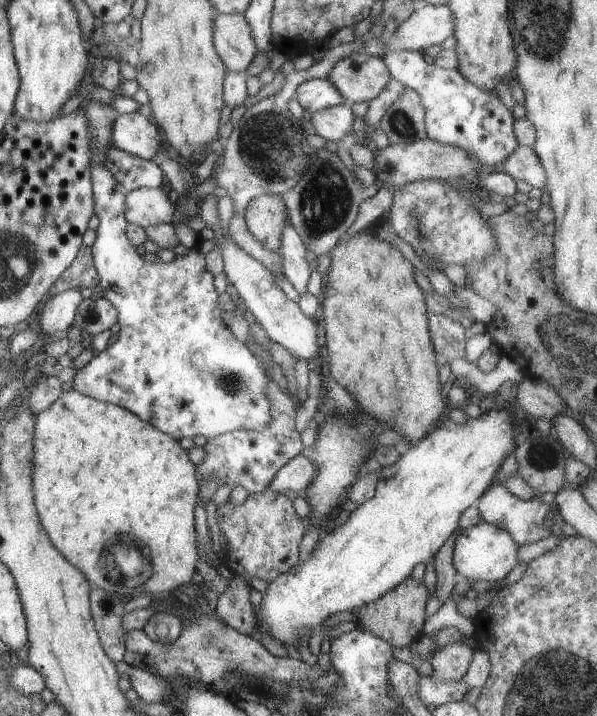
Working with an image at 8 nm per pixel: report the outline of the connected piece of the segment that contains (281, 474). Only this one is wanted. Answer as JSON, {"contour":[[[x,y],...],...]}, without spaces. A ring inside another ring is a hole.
{"contour":[[[301,454],[287,462],[269,484],[269,489],[278,493],[280,490],[292,492],[306,492],[310,482],[316,476],[316,464]]]}

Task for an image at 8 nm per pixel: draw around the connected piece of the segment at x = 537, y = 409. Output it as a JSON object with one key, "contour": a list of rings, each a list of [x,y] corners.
{"contour":[[[524,376],[519,382],[518,401],[534,418],[554,418],[567,407],[560,393],[538,378]]]}

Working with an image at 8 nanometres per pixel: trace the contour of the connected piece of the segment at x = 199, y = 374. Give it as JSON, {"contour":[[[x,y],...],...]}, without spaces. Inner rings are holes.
{"contour":[[[82,99],[76,108],[76,110],[84,110],[84,116],[86,116],[86,126],[90,128],[90,168],[92,168],[92,190],[94,195],[94,212],[99,219],[99,226],[96,231],[96,238],[90,243],[93,262],[98,272],[98,276],[101,278],[100,295],[106,298],[114,304],[116,312],[118,312],[118,324],[120,324],[120,332],[112,339],[108,339],[106,345],[103,348],[99,348],[98,354],[94,355],[92,360],[88,362],[83,368],[81,368],[75,375],[72,388],[88,398],[94,398],[100,402],[115,404],[125,408],[138,416],[144,422],[151,424],[160,430],[164,434],[173,436],[177,441],[181,438],[204,435],[207,439],[216,438],[221,434],[227,432],[234,432],[234,430],[240,430],[240,428],[246,428],[246,430],[260,430],[268,420],[270,420],[270,402],[268,398],[264,396],[264,388],[268,384],[268,378],[266,372],[264,372],[264,364],[258,359],[248,348],[248,345],[238,340],[229,327],[224,324],[221,314],[222,310],[219,304],[219,295],[214,286],[214,274],[208,272],[208,266],[206,264],[205,254],[200,250],[199,246],[194,248],[188,248],[188,253],[182,257],[176,256],[174,260],[168,263],[160,261],[150,262],[143,260],[143,258],[136,252],[136,247],[130,244],[127,237],[127,228],[129,222],[126,220],[124,210],[126,210],[126,195],[127,192],[123,186],[116,180],[113,172],[108,168],[106,156],[108,156],[108,150],[114,148],[114,142],[112,142],[112,134],[114,134],[114,123],[118,120],[119,112],[116,112],[110,105],[101,104],[99,102]]]}

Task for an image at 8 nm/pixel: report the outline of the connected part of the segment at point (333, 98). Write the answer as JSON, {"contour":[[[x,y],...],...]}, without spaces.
{"contour":[[[310,78],[301,82],[293,98],[310,114],[347,102],[342,92],[327,78]]]}

